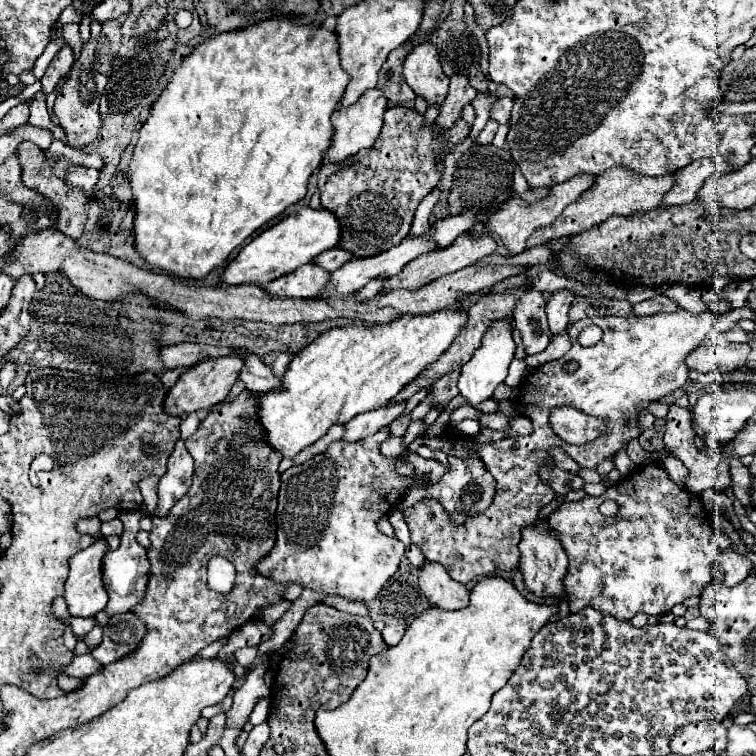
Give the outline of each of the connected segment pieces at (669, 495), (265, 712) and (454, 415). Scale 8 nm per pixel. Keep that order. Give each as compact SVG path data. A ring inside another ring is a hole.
M659 464L637 466L621 482L609 486L599 498L585 496L579 502L563 502L549 516L547 524L553 532L557 532L557 538L569 556L569 568L563 582L571 612L591 606L603 614L611 614L617 620L631 620L639 612L645 616L661 616L685 598L701 596L703 588L711 582L707 542L713 534L713 526L707 520L703 502L695 494L671 482L665 468ZM607 498L621 506L621 512L615 518L605 518L599 512L601 502Z
M261 698L261 700L255 704L255 710L251 712L249 722L251 722L253 726L257 726L257 724L265 722L267 716L269 716L269 698Z
M468 404L460 406L459 408L455 409L450 415L451 422L460 422L464 419L471 418L471 419L479 419L479 410L471 407Z

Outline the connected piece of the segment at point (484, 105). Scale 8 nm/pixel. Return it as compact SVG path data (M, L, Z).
M479 92L477 98L473 100L473 108L477 110L477 120L475 120L475 124L473 124L471 132L469 132L469 136L471 136L473 140L479 136L479 132L481 132L483 126L487 124L487 120L489 120L489 108L491 108L491 104L493 104L497 98L499 98L499 96L495 96L495 94Z

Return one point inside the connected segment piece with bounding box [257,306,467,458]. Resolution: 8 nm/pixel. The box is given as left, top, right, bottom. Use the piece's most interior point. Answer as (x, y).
(347, 371)

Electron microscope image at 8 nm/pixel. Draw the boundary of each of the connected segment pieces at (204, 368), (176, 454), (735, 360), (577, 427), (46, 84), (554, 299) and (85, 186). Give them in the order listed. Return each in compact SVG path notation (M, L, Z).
M227 356L227 358L211 358L207 362L197 364L195 368L185 370L175 386L167 392L167 398L163 402L165 414L169 416L187 416L197 410L209 410L215 404L221 404L227 394L231 392L231 386L237 380L237 372L243 368L243 362L239 356Z
M179 440L175 444L173 454L169 456L167 472L159 480L159 504L151 516L159 518L167 516L169 508L189 490L191 476L193 476L193 458L189 456L185 442Z
M703 340L701 346L689 352L685 364L699 372L733 372L745 368L745 360L751 348L747 344L727 344L713 346L709 340Z
M555 408L549 424L561 440L577 446L587 444L589 440L595 440L597 434L605 432L601 420L593 420L593 416L585 416L575 408Z
M65 44L65 46L61 48L61 52L51 60L51 64L49 64L49 68L47 68L47 72L45 72L43 80L41 80L41 84L43 84L41 92L43 92L45 96L51 94L53 88L59 84L59 80L69 74L71 64L73 64L73 54L71 54L71 48Z
M555 290L547 302L547 318L549 318L549 328L553 334L563 332L569 324L569 308L571 302L575 300L573 290Z
M73 166L73 168L67 168L65 184L69 188L81 190L87 198L95 200L95 182L97 182L97 178L99 178L99 170L85 168L85 166Z

